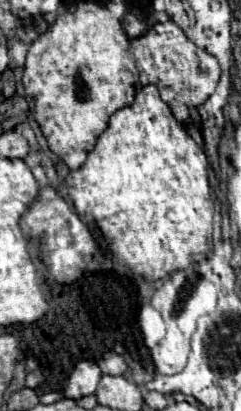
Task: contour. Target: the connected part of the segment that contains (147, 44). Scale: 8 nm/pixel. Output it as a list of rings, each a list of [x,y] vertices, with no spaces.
[[[174,21],[156,23],[152,29],[148,29],[148,33],[132,39],[132,55],[138,67],[140,87],[150,83],[156,85],[160,97],[170,105],[178,121],[190,119],[194,109],[214,93],[220,79],[218,61],[196,47]]]

